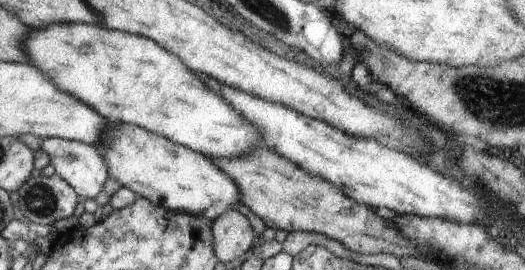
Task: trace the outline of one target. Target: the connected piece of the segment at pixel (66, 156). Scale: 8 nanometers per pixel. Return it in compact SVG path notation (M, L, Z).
M56 137L42 138L40 146L50 157L50 164L55 169L55 175L66 180L74 188L74 192L80 200L96 198L102 192L104 182L108 180L109 176L108 168L104 164L104 155L99 146Z

